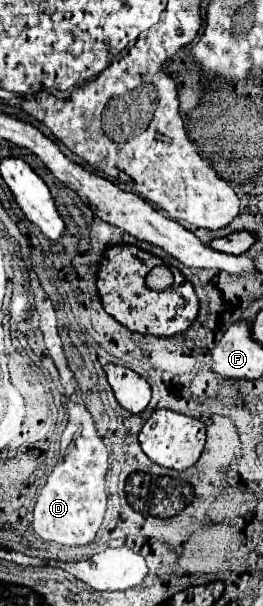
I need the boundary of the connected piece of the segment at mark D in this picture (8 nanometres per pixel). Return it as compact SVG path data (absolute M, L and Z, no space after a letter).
M55 326L55 366L59 370L59 380L65 388L65 406L69 414L69 424L61 436L59 460L53 466L47 484L43 486L33 514L33 530L47 542L57 542L63 546L85 546L89 544L107 510L107 494L105 494L105 472L107 472L107 450L103 440L97 436L91 414L87 412L77 382L73 380L71 370L67 368L67 360L61 348L61 338Z

